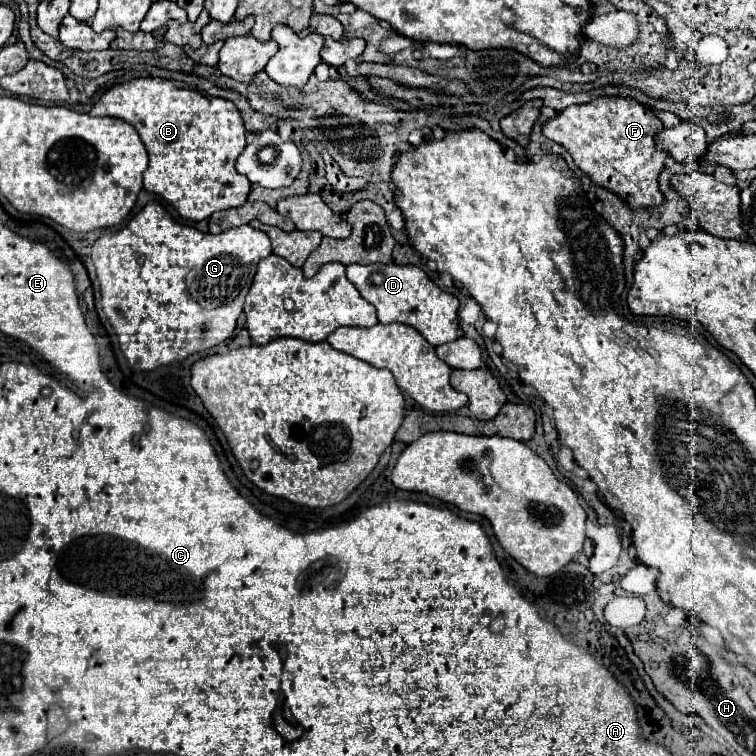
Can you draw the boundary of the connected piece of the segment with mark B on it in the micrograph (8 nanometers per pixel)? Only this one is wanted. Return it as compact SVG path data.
M147 77L115 85L93 105L89 115L119 117L137 129L149 151L149 167L143 175L145 189L167 199L181 217L203 221L215 211L247 201L251 183L235 171L235 161L247 145L245 127L231 101L193 89L177 89L169 79Z

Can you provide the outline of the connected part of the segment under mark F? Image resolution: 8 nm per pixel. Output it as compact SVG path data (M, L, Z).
M599 97L587 105L571 105L543 125L543 135L567 149L575 165L589 179L615 191L631 209L659 207L665 197L659 191L657 177L665 167L667 153L659 151L655 137L663 123L651 109L625 97Z

